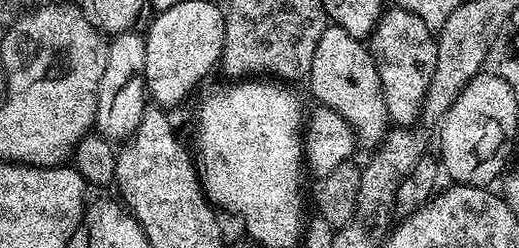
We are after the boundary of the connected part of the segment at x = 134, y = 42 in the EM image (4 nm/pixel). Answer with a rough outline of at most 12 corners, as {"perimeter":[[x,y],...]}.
{"perimeter":[[142,31],[110,37],[94,127],[112,142],[149,106]]}

